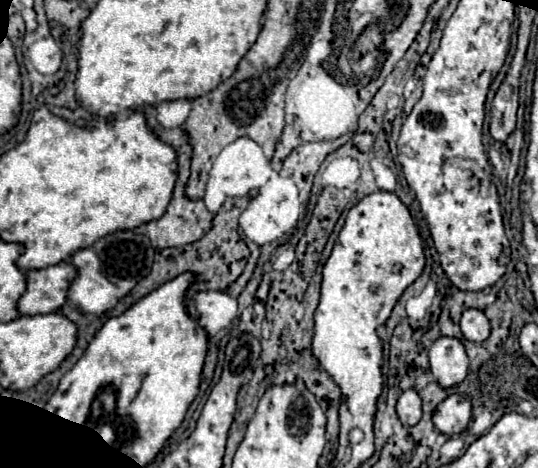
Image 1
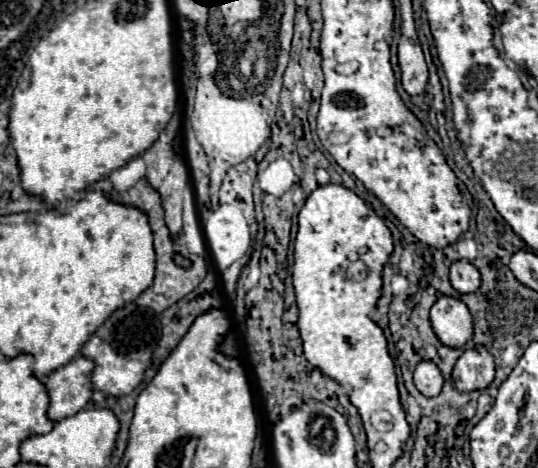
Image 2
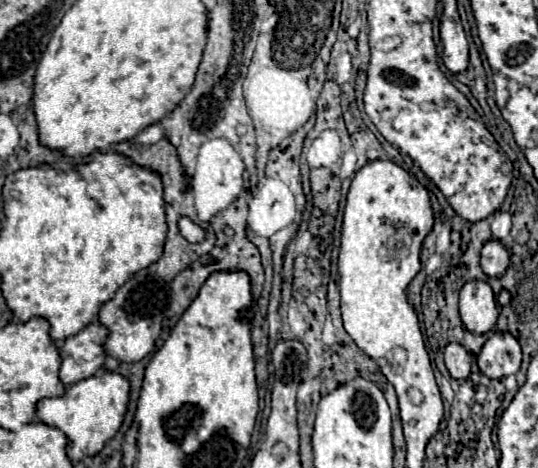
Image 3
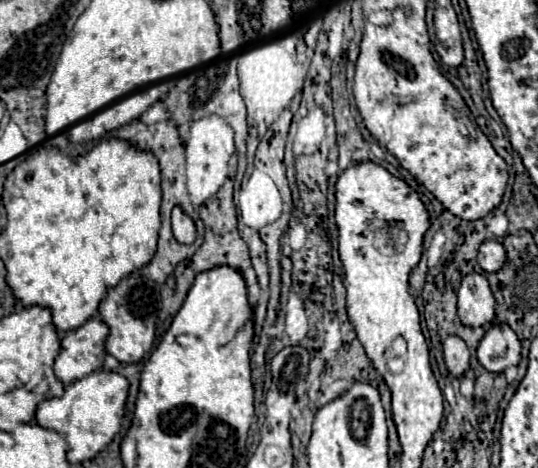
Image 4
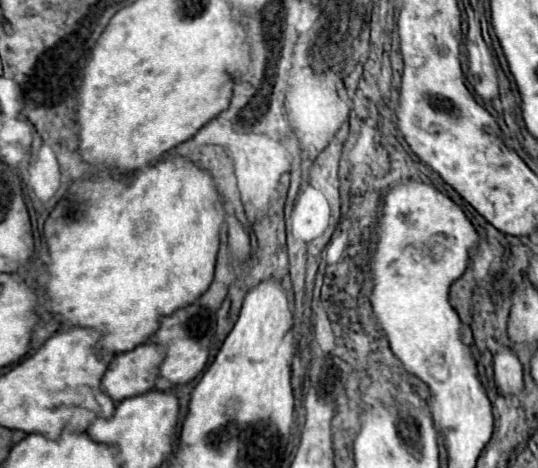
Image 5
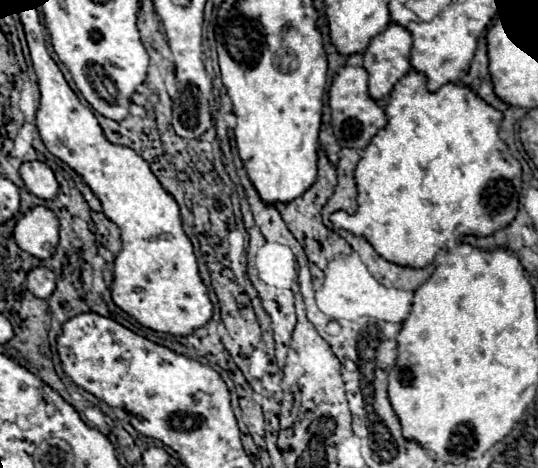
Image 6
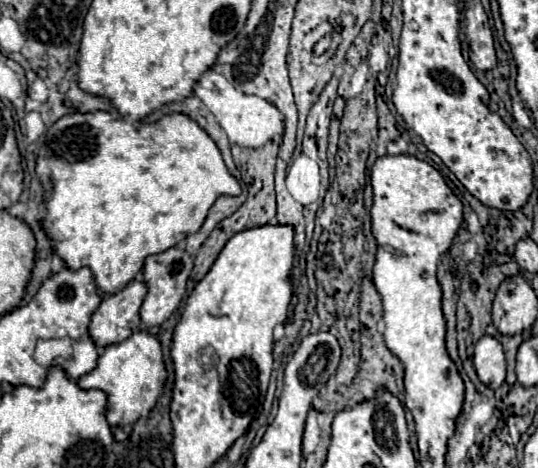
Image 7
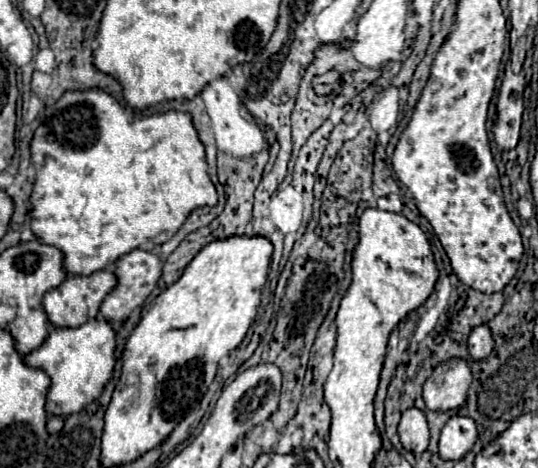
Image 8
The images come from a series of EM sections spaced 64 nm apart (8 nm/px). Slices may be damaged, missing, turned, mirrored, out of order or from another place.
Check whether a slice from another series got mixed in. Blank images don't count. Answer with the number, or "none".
none

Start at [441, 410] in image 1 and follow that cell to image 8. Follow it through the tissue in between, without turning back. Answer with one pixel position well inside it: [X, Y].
[457, 437]

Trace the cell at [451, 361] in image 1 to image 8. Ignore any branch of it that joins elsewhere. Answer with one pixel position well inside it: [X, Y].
[447, 389]

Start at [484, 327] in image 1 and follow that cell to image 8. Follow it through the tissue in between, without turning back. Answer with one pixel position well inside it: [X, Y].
[480, 343]

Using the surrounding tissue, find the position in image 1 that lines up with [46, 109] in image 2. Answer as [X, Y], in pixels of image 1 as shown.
[130, 18]

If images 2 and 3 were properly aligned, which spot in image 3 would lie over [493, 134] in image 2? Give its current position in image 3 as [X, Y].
[533, 108]

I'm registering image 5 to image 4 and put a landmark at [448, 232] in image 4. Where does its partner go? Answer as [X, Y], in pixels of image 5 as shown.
[493, 244]

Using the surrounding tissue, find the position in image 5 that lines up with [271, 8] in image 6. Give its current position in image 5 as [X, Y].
[225, 461]

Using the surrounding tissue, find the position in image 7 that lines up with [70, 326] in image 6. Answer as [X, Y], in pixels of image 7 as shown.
[510, 199]

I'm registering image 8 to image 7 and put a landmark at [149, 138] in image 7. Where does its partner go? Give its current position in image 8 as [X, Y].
[140, 135]

